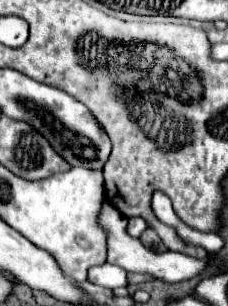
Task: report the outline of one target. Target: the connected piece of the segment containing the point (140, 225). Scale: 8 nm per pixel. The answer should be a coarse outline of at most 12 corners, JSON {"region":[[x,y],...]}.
{"region":[[141,217],[128,219],[127,232],[132,237],[139,238],[148,228]]}

